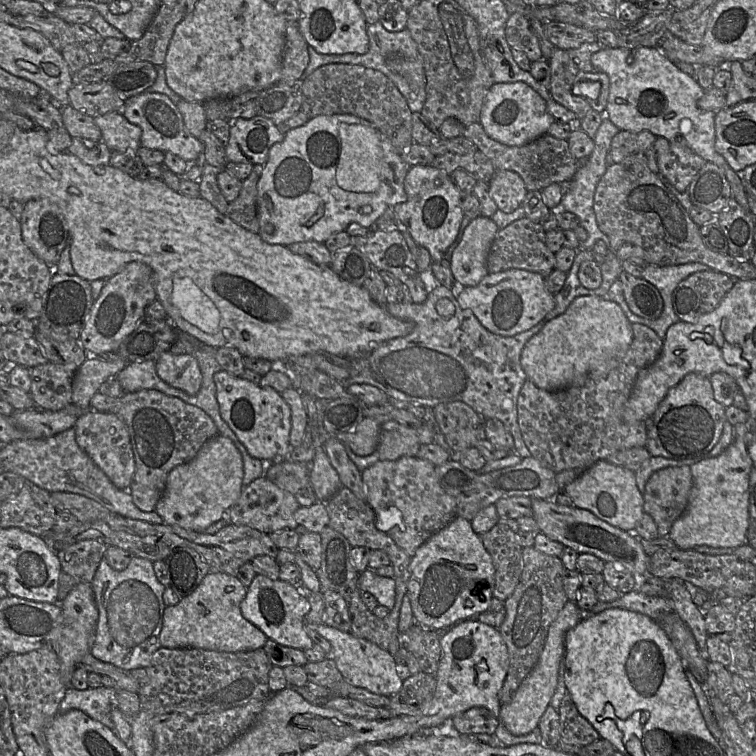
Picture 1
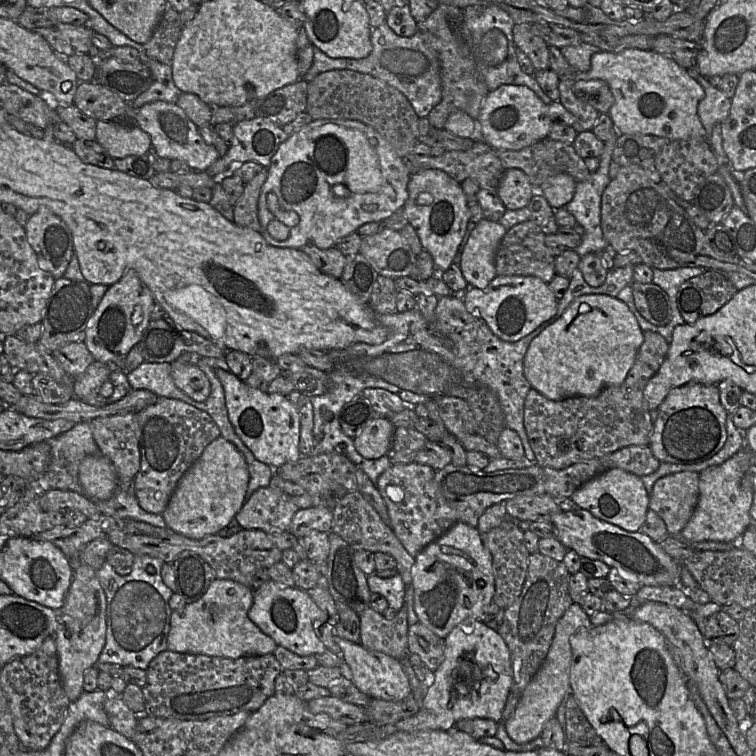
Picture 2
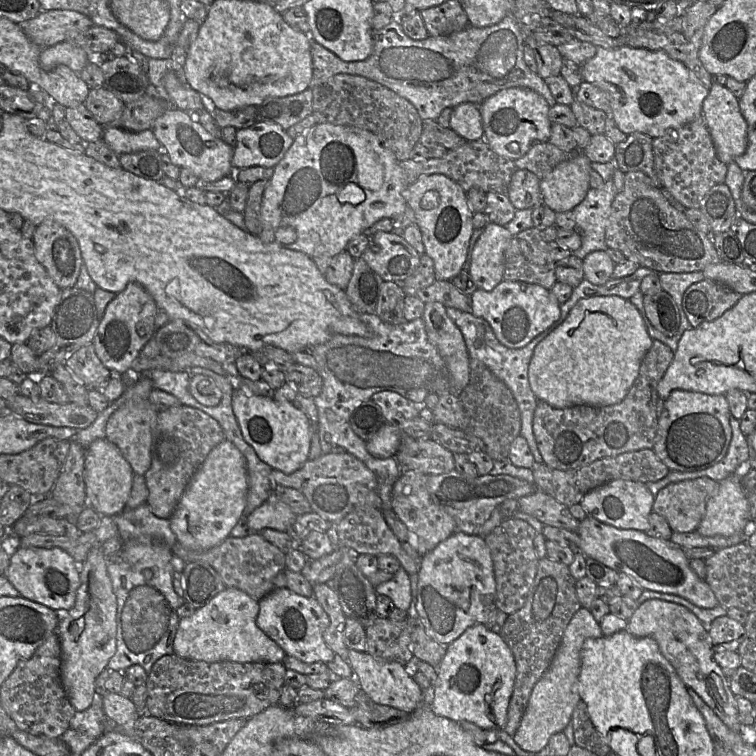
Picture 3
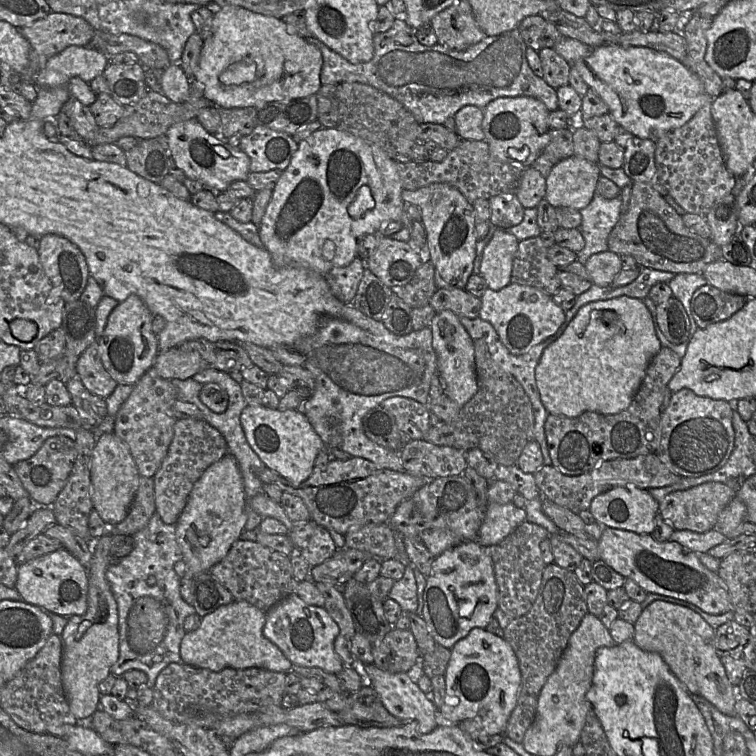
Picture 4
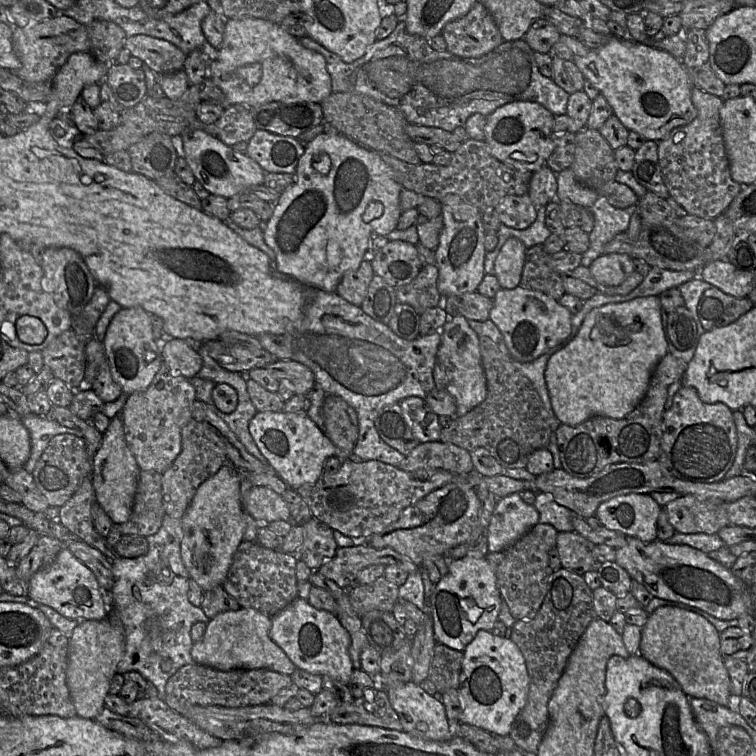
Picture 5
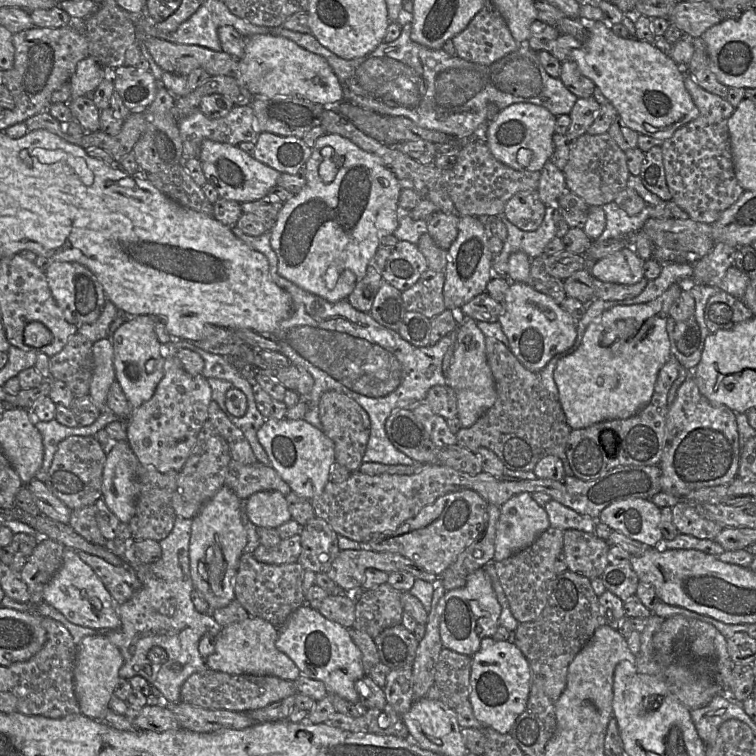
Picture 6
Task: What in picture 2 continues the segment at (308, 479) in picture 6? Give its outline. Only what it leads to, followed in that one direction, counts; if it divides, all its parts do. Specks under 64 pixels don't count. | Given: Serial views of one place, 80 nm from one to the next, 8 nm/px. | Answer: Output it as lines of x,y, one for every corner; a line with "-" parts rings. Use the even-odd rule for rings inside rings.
216,369
216,376
224,389
229,420
256,459
279,468
302,457
299,449
300,415
288,397
252,388
227,370

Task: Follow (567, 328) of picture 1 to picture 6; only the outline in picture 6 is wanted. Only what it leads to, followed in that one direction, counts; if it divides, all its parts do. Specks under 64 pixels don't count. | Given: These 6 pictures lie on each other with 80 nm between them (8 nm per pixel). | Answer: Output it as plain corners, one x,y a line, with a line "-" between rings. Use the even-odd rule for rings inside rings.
693,277
690,280
682,280
679,284
673,284
653,301
618,305
604,311
598,319
588,325
578,348
559,359
553,378
558,389
558,401
572,429
586,428
603,421
627,419
650,402
659,370
671,356
671,345
666,329
669,310
681,292
687,290
688,285
693,283

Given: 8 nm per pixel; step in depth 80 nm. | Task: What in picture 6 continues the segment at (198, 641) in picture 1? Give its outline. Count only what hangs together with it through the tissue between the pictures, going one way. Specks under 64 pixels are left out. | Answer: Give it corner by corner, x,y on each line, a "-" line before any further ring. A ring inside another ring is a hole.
250,616
248,619
222,627
215,637
214,652
206,658
209,669
228,674
270,675
295,681
301,671
297,665
276,647
279,629
270,622

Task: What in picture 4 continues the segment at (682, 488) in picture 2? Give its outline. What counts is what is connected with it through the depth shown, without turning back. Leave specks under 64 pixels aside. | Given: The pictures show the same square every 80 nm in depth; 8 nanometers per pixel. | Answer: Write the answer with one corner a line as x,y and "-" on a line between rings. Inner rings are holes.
706,482
667,494
659,502
659,515
675,530
703,533
714,529
722,510
737,494
737,483

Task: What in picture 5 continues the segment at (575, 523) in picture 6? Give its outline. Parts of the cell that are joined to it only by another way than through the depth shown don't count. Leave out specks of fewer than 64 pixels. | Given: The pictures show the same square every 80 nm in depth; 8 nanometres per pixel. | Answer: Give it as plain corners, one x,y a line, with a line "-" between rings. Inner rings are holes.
538,492
533,505
539,513
539,523
549,524
558,532
574,531
572,518
576,514
556,503
550,494

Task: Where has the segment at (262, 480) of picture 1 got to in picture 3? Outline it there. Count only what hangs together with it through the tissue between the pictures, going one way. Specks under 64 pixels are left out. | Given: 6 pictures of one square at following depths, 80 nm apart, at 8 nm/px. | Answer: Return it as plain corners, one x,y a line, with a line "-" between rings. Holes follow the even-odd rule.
275,493
258,506
246,518
246,526
252,532
261,532
265,529
286,531
293,526
297,515

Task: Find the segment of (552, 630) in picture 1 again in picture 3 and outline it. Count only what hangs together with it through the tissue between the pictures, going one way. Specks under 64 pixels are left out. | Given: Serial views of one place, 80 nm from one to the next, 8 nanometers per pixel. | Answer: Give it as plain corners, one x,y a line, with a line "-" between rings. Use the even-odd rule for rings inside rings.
581,607
567,625
549,668
533,687
520,725
513,735
514,741
523,750
528,752
541,751
548,745
553,734
563,732
570,723
574,708
581,700
579,694
581,650
587,639
602,636
599,623
588,609

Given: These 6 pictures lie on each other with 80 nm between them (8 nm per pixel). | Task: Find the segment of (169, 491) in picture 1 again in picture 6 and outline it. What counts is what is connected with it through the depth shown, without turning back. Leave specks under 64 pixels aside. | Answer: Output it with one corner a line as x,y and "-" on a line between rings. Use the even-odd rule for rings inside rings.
224,485
192,519
190,571
194,587
204,596
212,610
227,606
235,598
235,578
241,555
247,545
247,532
241,519
241,500

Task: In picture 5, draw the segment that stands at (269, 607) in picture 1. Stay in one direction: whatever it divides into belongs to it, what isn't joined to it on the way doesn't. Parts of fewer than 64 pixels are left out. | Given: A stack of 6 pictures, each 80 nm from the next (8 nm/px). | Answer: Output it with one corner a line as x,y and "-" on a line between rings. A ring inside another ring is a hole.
298,597
271,618
270,638
285,652
292,663
312,674
329,676
345,685
354,670
349,654
351,637
335,614
316,609

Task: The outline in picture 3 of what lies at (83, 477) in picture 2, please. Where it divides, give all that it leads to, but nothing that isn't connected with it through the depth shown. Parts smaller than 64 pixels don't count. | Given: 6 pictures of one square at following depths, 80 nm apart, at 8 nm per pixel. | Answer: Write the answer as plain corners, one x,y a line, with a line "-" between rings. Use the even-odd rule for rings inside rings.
97,439
85,455
84,481
88,506
101,516
115,516
122,513
130,498
134,471
118,447
106,439

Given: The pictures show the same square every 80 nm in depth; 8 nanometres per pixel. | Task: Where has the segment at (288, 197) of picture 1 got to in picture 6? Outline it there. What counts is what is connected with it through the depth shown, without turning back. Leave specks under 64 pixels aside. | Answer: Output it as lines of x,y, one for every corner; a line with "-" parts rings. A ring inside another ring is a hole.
325,133
316,140
303,173
305,187
284,203
270,231
271,247
278,259
278,273
328,302
346,300
372,264
381,238
392,235
399,224
401,184
379,157
336,134

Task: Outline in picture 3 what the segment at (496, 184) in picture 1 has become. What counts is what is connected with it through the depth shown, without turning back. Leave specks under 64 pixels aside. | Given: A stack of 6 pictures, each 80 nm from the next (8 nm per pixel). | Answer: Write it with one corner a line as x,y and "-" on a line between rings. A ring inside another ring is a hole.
516,169
506,192
516,210
531,209
541,198
541,180
526,169

